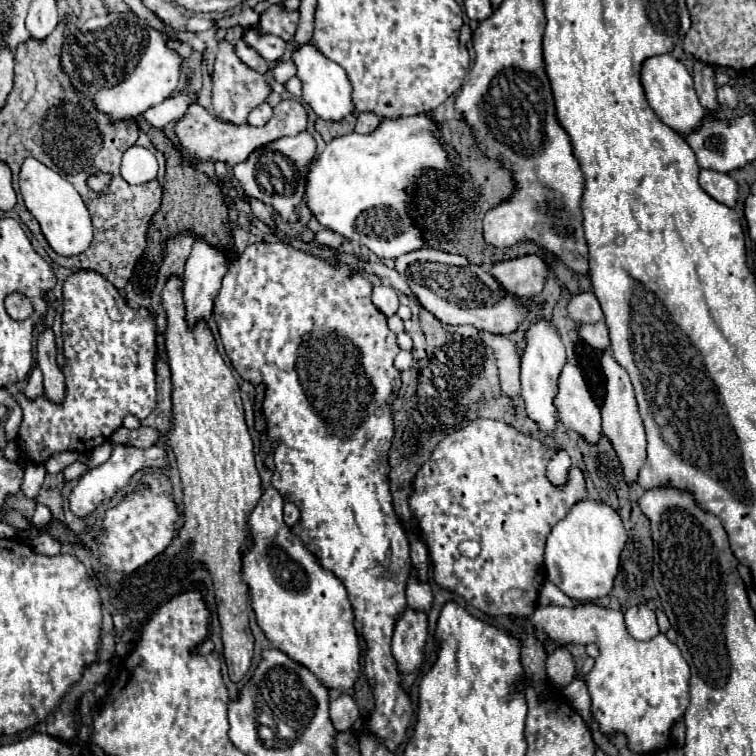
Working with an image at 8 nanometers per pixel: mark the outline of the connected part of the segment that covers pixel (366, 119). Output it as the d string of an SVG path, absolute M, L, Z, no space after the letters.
M363 112L357 116L357 126L355 126L357 134L371 134L375 132L375 128L379 128L379 118L375 114Z

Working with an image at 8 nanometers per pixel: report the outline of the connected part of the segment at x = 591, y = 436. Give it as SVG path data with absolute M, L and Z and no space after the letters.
M565 364L559 374L555 408L559 412L559 420L567 428L585 436L587 442L597 444L601 434L599 406L593 402L583 374L575 364Z

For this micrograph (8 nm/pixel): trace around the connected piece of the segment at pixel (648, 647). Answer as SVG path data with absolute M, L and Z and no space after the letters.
M539 604L535 612L531 614L529 622L535 626L535 630L545 632L549 638L557 642L593 642L599 648L599 656L595 658L595 666L585 678L585 684L591 694L591 714L601 726L603 734L611 732L623 732L627 736L627 748L635 754L655 754L659 750L671 748L671 726L677 718L685 714L685 708L689 704L689 666L685 658L681 656L679 648L667 640L665 634L657 634L655 638L647 642L639 642L633 636L629 636L623 616L613 614L611 608L595 606L595 604L581 604L581 606L543 606Z

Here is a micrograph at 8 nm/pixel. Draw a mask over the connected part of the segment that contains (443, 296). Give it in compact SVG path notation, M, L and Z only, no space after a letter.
M421 248L399 256L395 260L395 270L409 284L419 304L443 324L469 324L481 332L509 334L517 330L521 318L531 306L531 302L521 302L509 296L491 274L483 272L479 266L471 264L465 256L459 254Z

